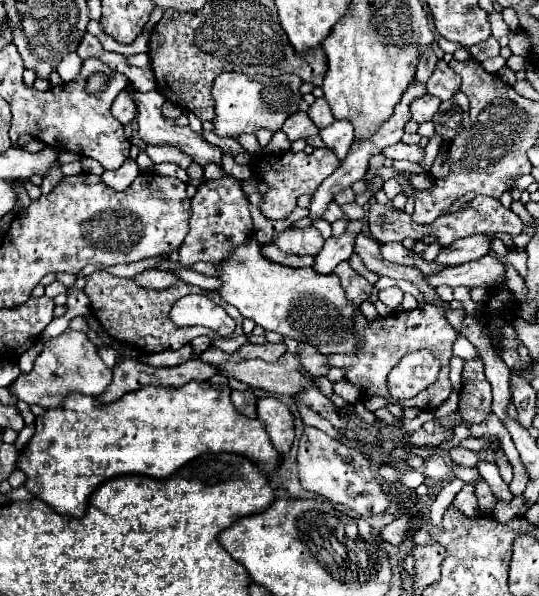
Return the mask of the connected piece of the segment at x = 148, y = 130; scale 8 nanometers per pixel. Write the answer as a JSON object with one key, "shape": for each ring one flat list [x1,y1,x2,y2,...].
{"shape":[[130,88,130,92,132,92,134,102,136,102,136,106,138,106,138,118,136,118,136,122,138,122,138,136,140,136,146,144,154,144,154,146,176,146,176,148,180,148,184,154,188,154,194,162,198,162,202,168,204,168,206,164,218,164,218,166,222,164,222,150,220,150,218,146,208,144,208,142,206,142,200,134,196,134,190,126,176,126,174,120,168,120,168,118,164,118,164,116,160,114,160,106,162,106,162,102,164,102,164,96,160,96,156,90,142,94,142,92,136,92,134,88]]}

